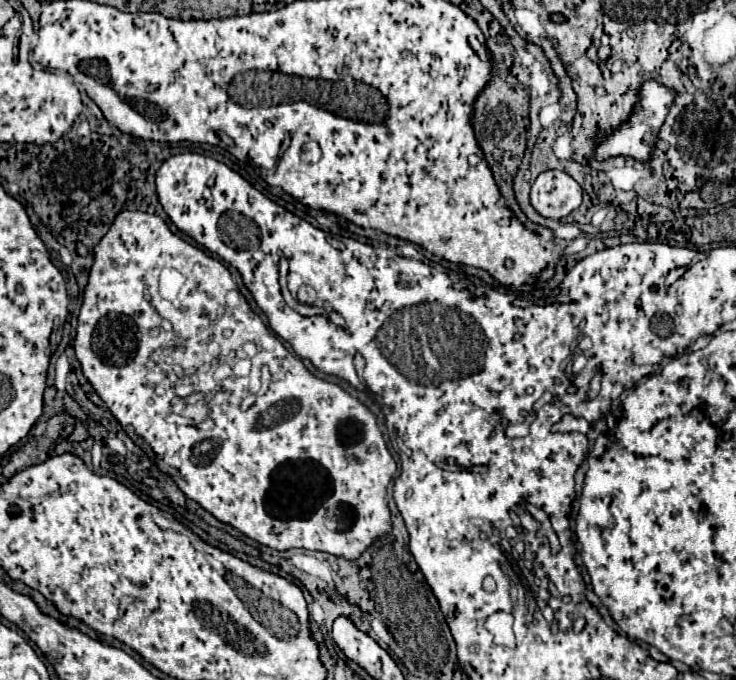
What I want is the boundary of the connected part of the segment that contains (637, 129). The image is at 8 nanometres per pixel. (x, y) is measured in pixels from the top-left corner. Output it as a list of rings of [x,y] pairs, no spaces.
[[[645,80],[645,84],[639,86],[637,90],[639,100],[631,108],[631,116],[621,122],[615,130],[599,130],[593,140],[595,140],[595,160],[609,160],[609,158],[633,158],[637,162],[649,162],[651,154],[655,152],[655,142],[659,140],[659,130],[667,120],[667,114],[677,98],[677,90],[665,86],[659,80]]]

